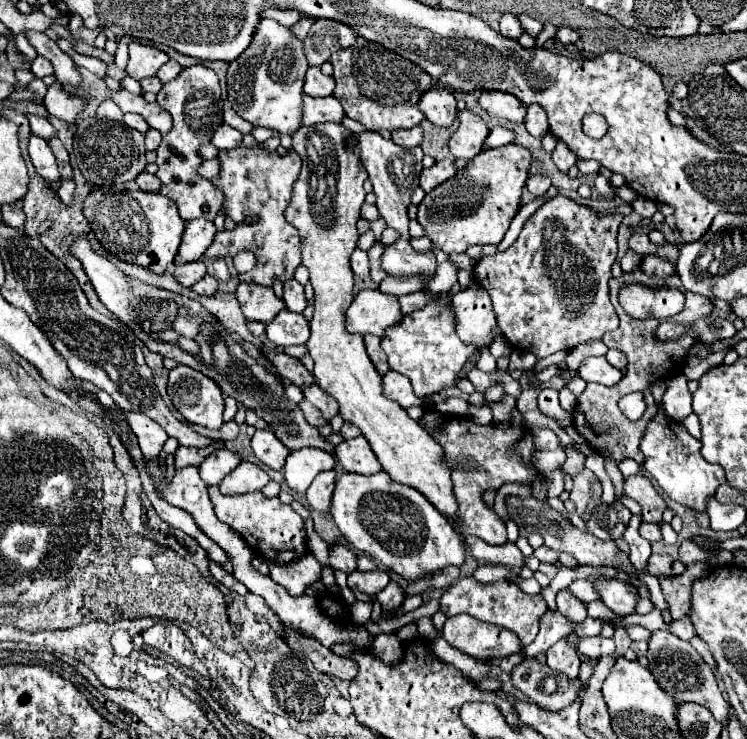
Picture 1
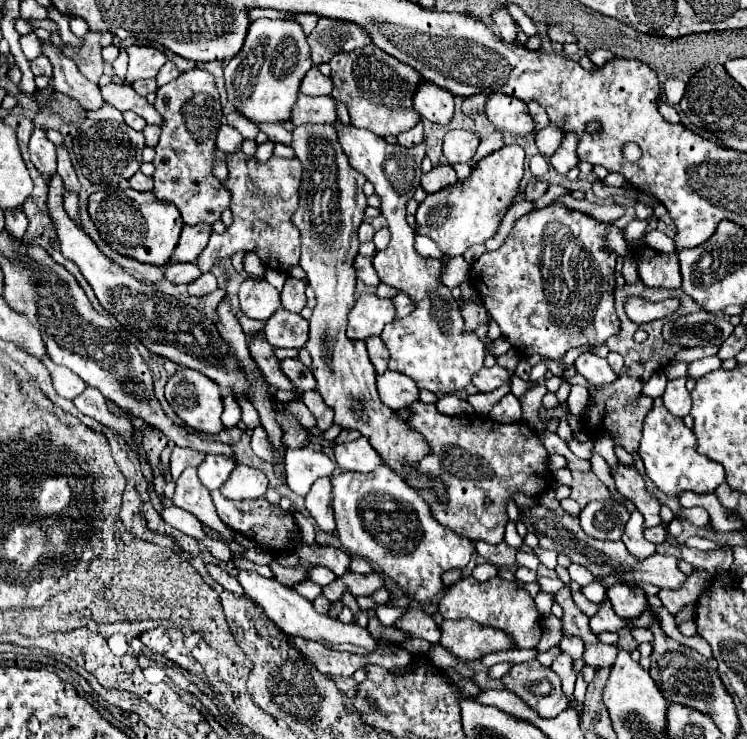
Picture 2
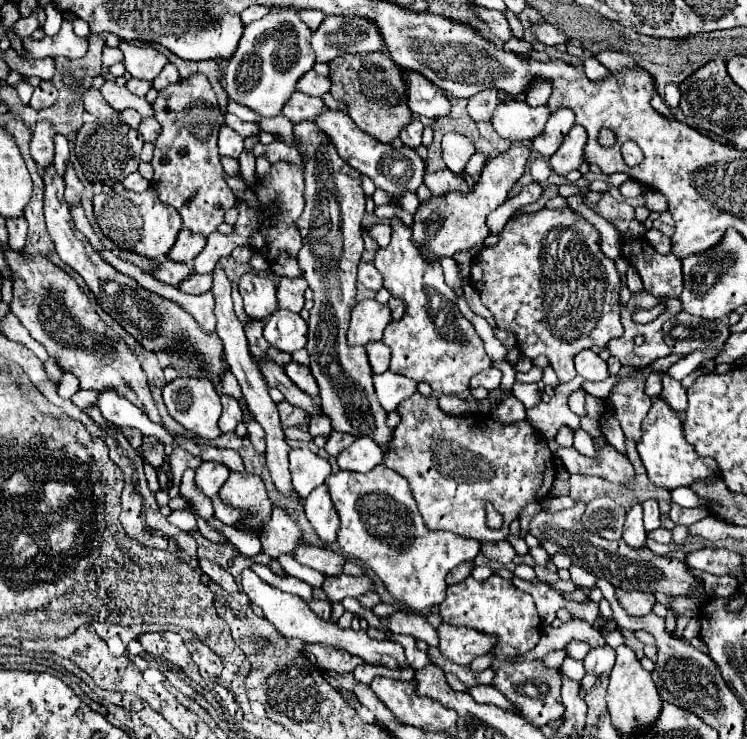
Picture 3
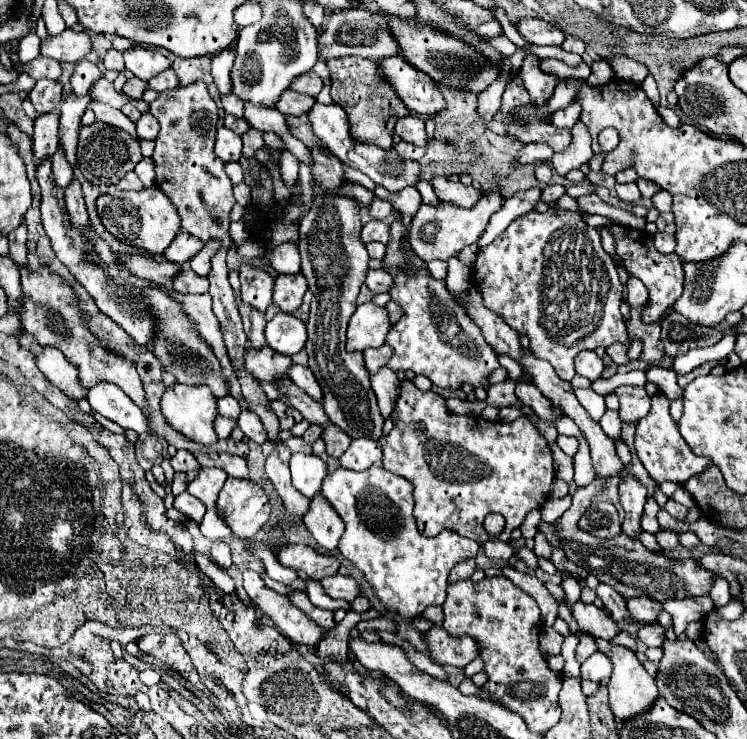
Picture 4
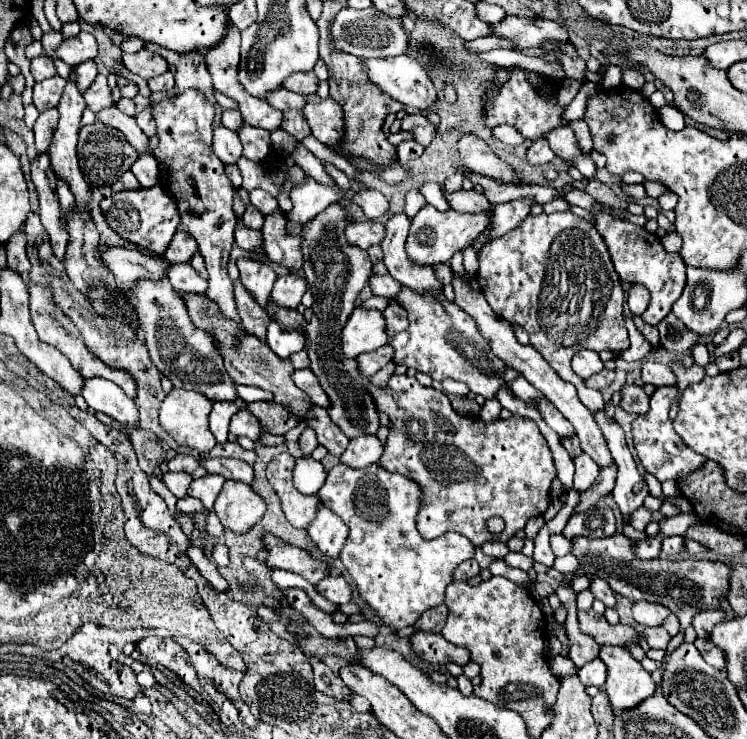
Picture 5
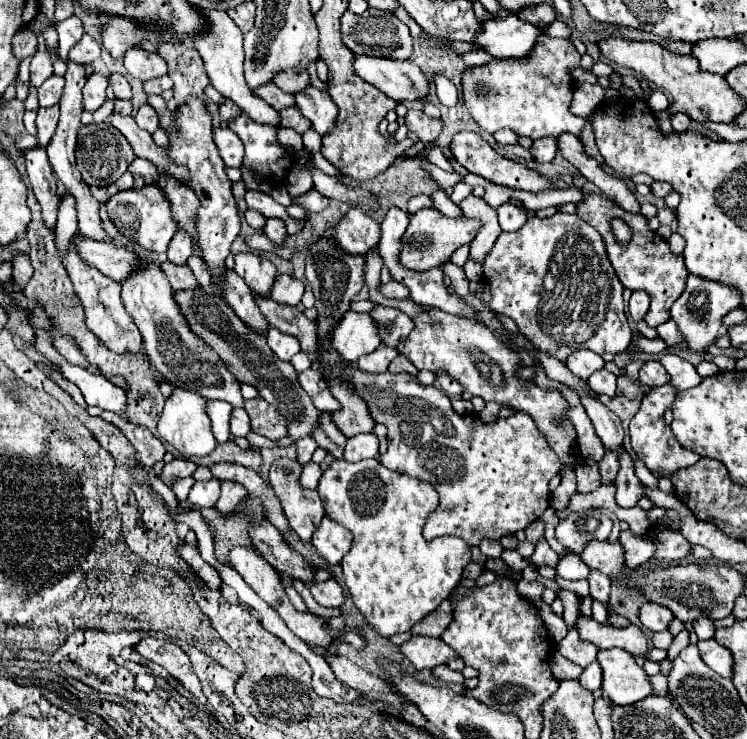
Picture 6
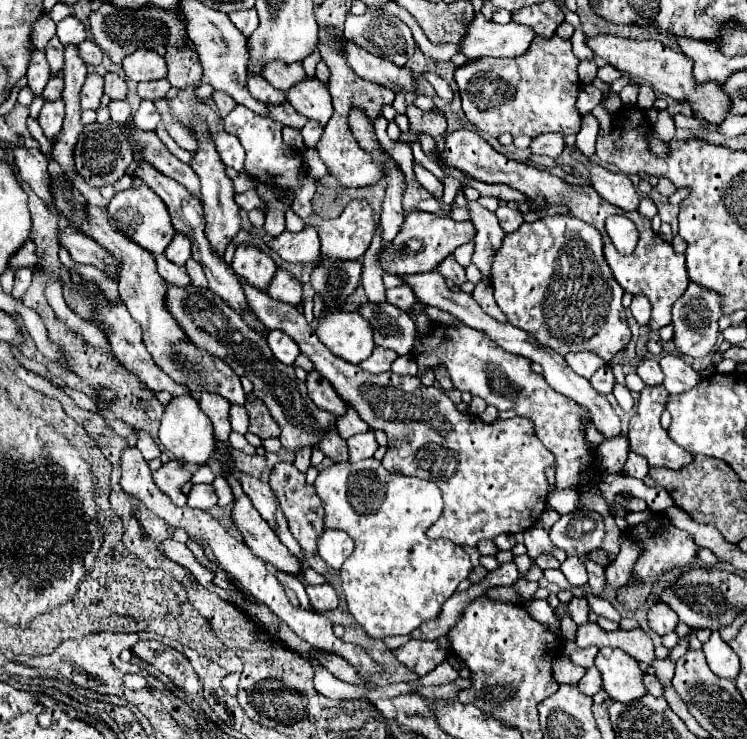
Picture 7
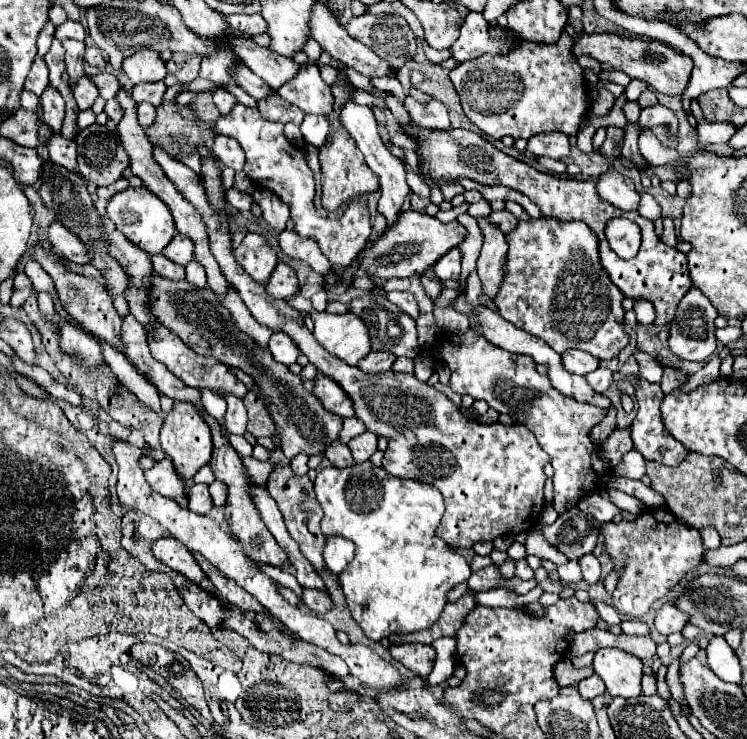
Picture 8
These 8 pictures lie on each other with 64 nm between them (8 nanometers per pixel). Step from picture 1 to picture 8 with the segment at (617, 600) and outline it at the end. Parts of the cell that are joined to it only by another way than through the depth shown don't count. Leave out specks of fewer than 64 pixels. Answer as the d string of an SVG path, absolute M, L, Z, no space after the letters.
M664 604L654 620L654 626L660 634L668 636L672 632L682 632L682 628L688 624L688 616L684 616L684 612L680 612L674 604Z

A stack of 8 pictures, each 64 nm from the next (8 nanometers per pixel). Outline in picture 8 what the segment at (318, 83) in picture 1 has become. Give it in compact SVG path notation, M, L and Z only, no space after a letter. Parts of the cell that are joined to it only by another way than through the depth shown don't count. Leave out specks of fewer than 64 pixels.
M240 34L232 40L232 52L236 52L236 56L240 56L240 60L274 90L292 80L298 72L298 64L294 60L268 52L268 48L260 48L252 38Z

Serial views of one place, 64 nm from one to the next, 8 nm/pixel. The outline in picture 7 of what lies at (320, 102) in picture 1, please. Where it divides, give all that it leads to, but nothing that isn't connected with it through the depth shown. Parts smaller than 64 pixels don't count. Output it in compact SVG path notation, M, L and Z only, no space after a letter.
M248 76L246 80L246 86L250 90L250 94L260 100L260 102L272 102L272 104L278 104L278 102L284 102L284 92L272 88L262 76Z

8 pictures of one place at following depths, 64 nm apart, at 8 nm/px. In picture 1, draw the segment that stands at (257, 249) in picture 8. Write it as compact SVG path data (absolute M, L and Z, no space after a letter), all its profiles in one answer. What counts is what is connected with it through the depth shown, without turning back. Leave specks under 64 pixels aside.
M240 282L236 288L236 296L246 320L268 324L284 308L282 298L278 298L272 288L264 288L260 284Z

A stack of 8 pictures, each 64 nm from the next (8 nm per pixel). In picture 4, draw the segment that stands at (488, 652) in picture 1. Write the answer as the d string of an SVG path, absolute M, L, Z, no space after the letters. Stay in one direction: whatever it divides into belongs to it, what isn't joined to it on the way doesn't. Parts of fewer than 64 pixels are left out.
M430 628L422 634L422 638L430 650L430 658L440 666L448 664L464 668L478 656L478 646L474 640L470 640L468 636L452 638L444 628Z

